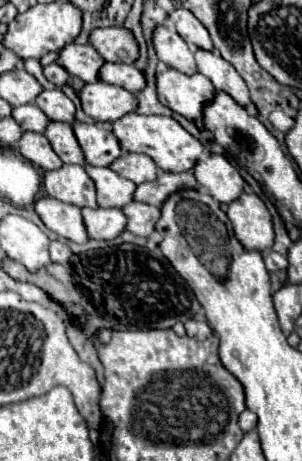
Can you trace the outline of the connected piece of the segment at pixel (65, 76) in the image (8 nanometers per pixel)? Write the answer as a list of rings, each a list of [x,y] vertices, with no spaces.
[[[52,63],[52,65],[44,67],[44,75],[46,75],[46,79],[48,79],[50,83],[54,83],[56,87],[64,87],[64,85],[68,83],[68,79],[70,79],[70,73],[68,73],[64,67],[60,67],[58,63]]]

